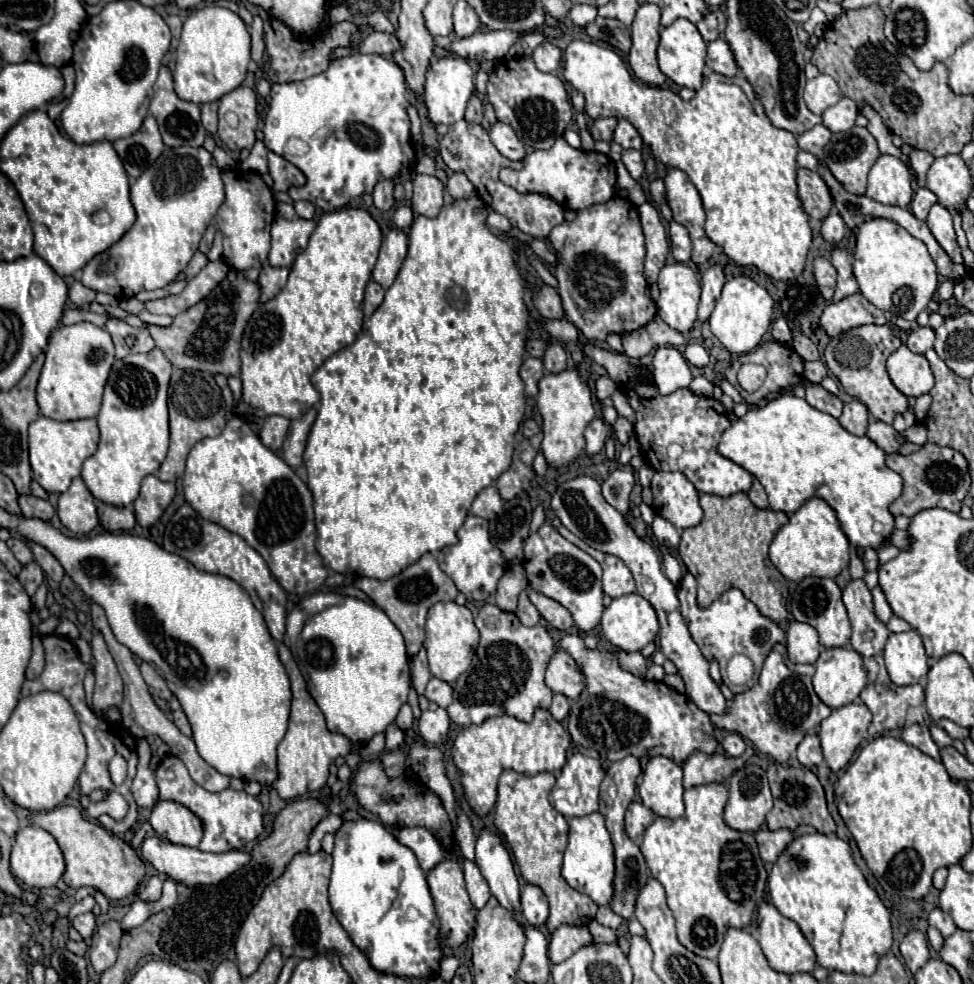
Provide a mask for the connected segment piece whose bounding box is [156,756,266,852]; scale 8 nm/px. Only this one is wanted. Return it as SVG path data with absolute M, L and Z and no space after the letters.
M166 756L162 760L162 764L156 768L156 782L160 788L160 798L162 800L172 800L178 804L184 804L190 812L194 812L198 816L198 820L202 820L202 828L204 828L204 836L202 842L198 846L198 850L202 852L228 852L228 850L240 850L244 848L248 842L254 842L262 836L264 828L264 810L262 804L246 794L244 790L224 790L224 792L208 792L202 786L198 786L184 762L176 756Z

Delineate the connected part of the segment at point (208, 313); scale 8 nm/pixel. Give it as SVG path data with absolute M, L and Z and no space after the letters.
M230 268L228 276L204 300L200 300L198 304L176 316L170 328L160 328L154 324L146 326L136 316L130 316L128 322L132 326L148 328L156 346L166 354L166 358L176 368L204 370L210 374L220 372L224 376L232 376L240 372L240 354L238 354L240 338L248 318L258 308L258 300L260 300L260 284L248 280L244 276L244 270Z

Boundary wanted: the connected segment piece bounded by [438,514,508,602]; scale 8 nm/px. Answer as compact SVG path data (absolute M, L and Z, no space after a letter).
M472 514L464 520L462 528L458 530L458 544L446 546L444 550L440 550L438 564L442 572L446 572L454 580L456 588L468 600L476 600L476 602L486 602L496 592L496 584L500 582L500 576L506 572L506 566L508 566L502 552L490 540L488 522Z

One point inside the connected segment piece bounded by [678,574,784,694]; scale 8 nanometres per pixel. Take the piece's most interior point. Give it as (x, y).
(731, 625)

